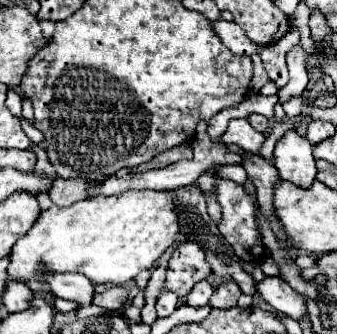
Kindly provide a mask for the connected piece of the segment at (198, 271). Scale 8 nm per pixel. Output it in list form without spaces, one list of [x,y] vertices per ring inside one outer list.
[[[193,241],[179,243],[169,259],[165,271],[165,289],[177,291],[179,297],[185,297],[195,283],[207,279],[211,273],[209,263],[205,261],[205,253]]]

